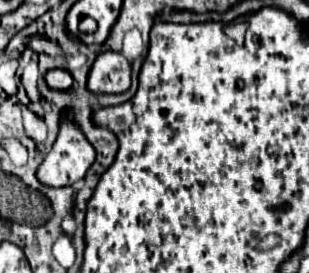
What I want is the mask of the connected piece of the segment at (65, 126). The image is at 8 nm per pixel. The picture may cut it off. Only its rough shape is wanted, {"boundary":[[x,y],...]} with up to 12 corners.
{"boundary":[[67,118],[37,168],[45,186],[73,186],[95,148]]}

